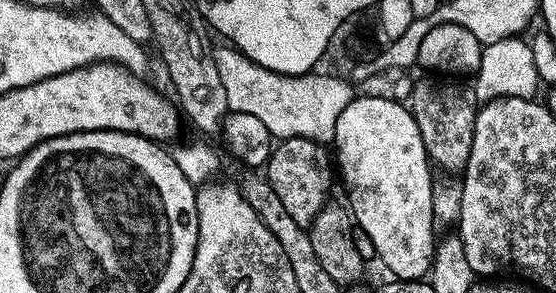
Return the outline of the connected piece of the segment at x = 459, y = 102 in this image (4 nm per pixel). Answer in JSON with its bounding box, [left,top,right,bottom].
[411,79,479,174]

